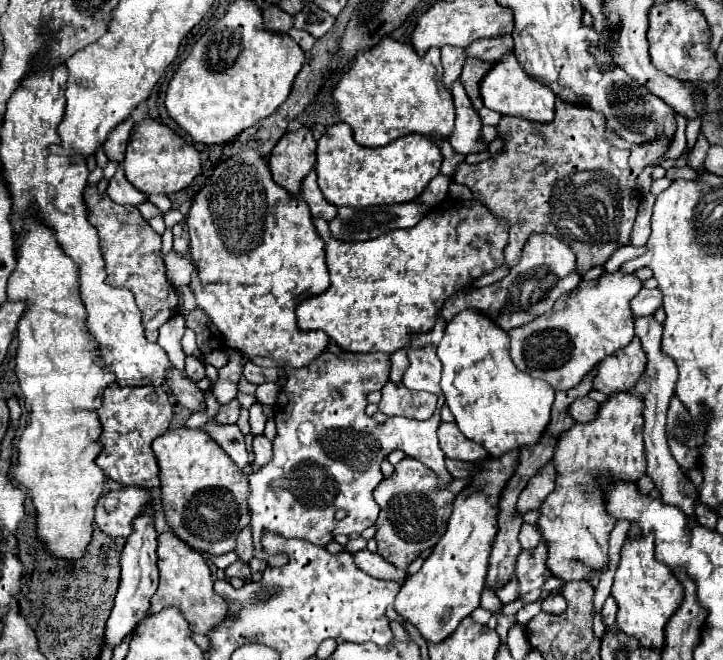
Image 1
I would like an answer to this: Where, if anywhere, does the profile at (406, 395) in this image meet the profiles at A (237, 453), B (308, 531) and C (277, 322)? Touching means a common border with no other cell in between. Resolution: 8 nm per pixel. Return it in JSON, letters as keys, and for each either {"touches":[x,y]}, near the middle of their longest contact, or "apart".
{"A":"apart","B":{"touches":[410,417]},"C":"apart"}

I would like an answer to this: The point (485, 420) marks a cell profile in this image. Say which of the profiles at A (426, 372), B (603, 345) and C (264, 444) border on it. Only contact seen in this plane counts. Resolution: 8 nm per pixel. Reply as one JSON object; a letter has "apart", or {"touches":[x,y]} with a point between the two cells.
{"A":{"touches":[440,374]},"B":{"touches":[521,370]},"C":"apart"}

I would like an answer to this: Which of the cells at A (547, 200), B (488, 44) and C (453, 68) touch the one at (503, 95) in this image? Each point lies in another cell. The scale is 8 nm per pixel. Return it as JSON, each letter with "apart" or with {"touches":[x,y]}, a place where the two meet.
{"A":{"touches":[535,121]},"B":{"touches":[502,56]},"C":"apart"}

